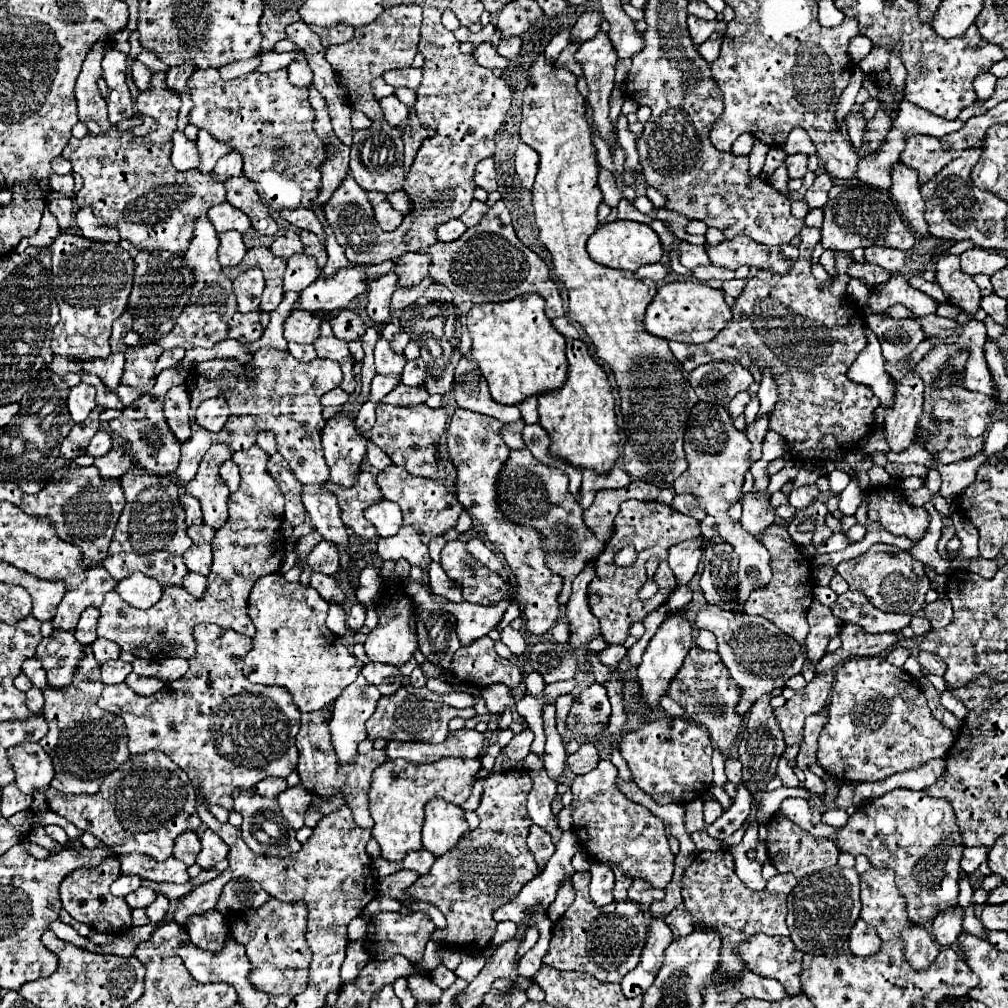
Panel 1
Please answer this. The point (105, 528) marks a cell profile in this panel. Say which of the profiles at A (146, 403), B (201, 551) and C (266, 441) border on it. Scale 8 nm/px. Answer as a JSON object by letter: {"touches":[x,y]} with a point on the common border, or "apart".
{"A":"apart","B":"apart","C":"apart"}

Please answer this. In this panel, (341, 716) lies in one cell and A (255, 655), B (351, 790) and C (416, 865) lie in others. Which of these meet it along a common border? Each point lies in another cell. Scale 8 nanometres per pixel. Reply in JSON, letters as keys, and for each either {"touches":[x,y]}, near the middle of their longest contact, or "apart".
{"A":{"touches":[345,687]},"B":{"touches":[336,752]},"C":"apart"}

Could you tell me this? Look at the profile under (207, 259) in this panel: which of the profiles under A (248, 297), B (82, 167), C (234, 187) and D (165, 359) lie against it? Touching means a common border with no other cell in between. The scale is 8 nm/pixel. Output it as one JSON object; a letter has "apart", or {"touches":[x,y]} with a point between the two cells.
{"A":{"touches":[237,301]},"B":{"touches":[192,230]},"C":"apart","D":{"touches":[175,347]}}

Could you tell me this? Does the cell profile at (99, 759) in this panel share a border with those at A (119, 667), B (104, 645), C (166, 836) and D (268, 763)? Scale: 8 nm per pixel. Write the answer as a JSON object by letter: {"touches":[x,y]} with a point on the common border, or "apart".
{"A":{"touches":[101,677]},"B":{"touches":[94,656]},"C":{"touches":[89,793]},"D":{"touches":[115,714]}}

